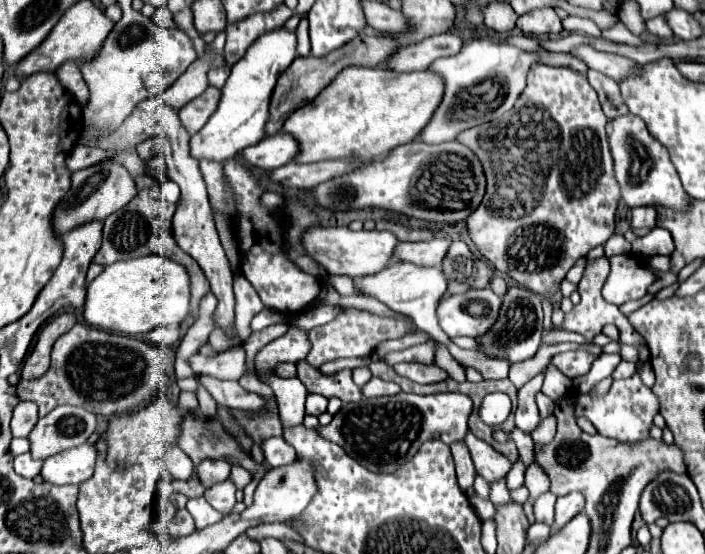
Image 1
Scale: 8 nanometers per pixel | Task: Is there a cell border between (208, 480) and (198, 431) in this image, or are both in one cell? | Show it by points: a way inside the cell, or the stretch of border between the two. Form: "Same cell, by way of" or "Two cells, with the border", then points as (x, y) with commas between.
Two cells, with the border (199, 464), (203, 460), (215, 459), (226, 460), (233, 466)

